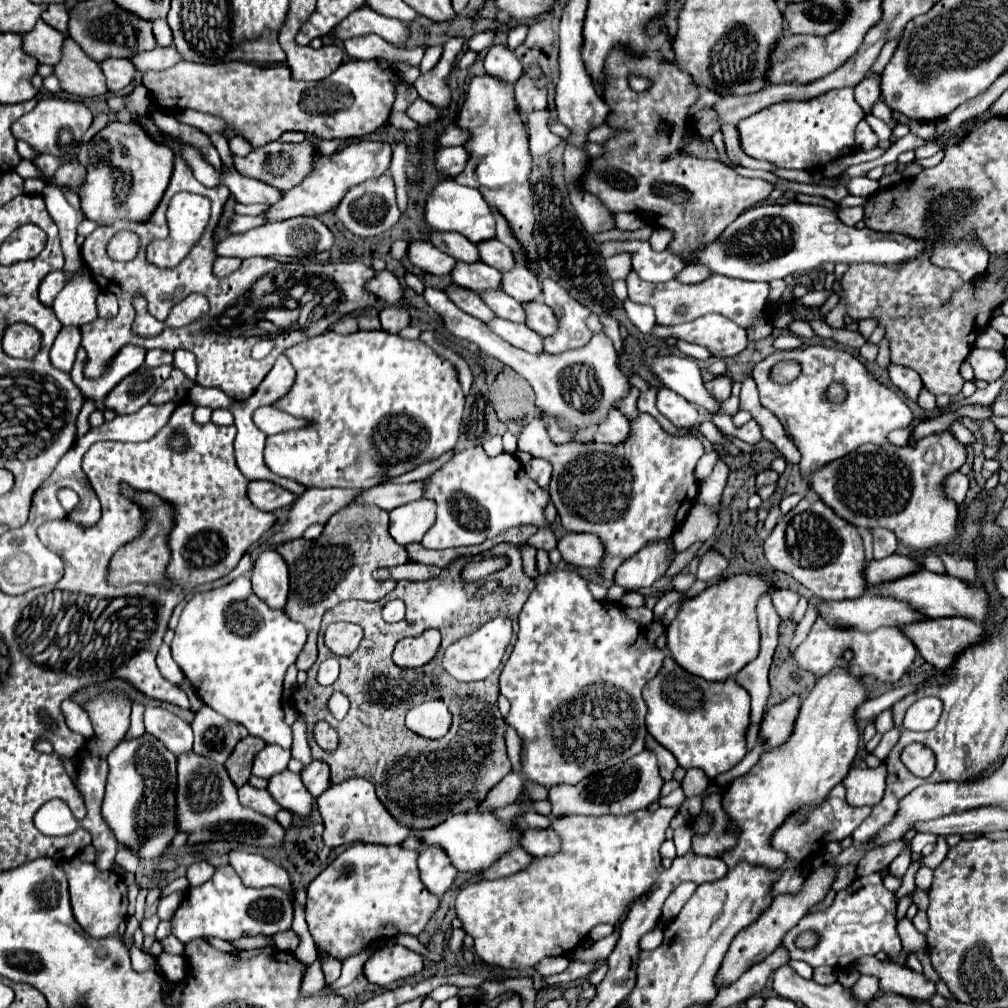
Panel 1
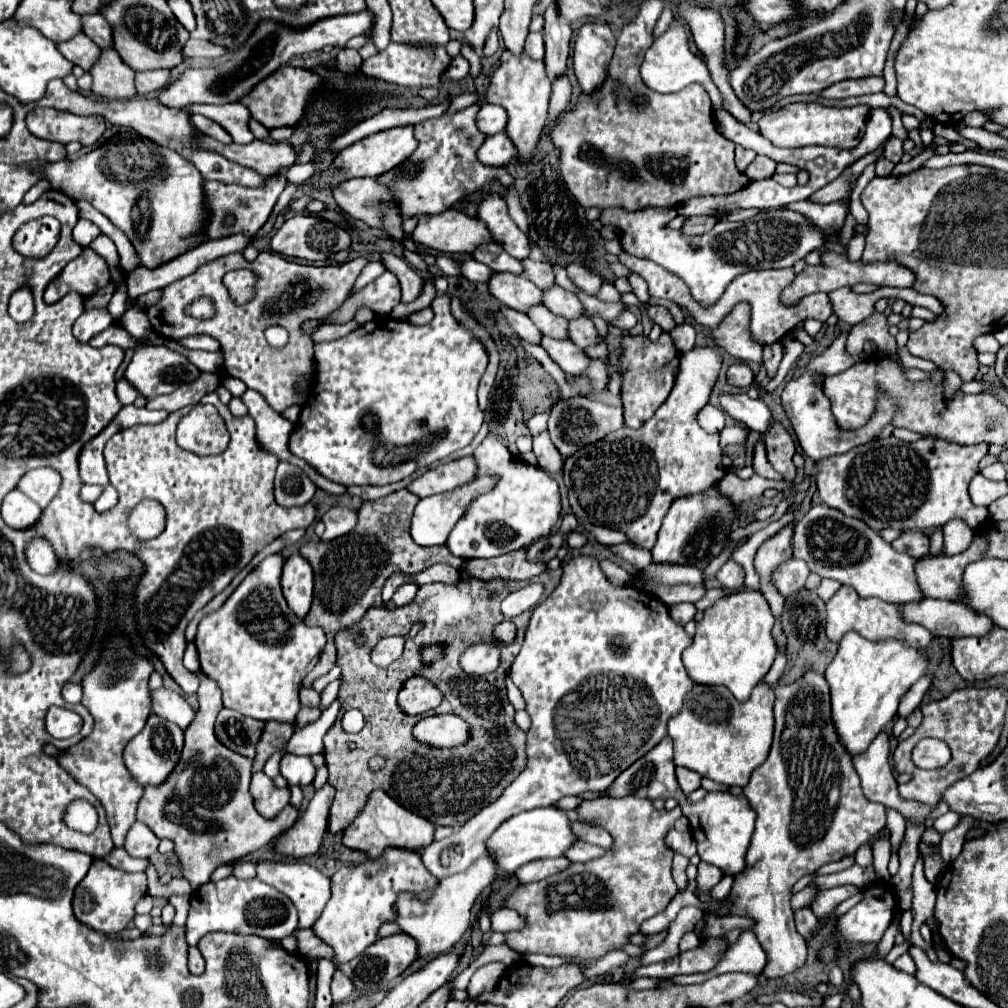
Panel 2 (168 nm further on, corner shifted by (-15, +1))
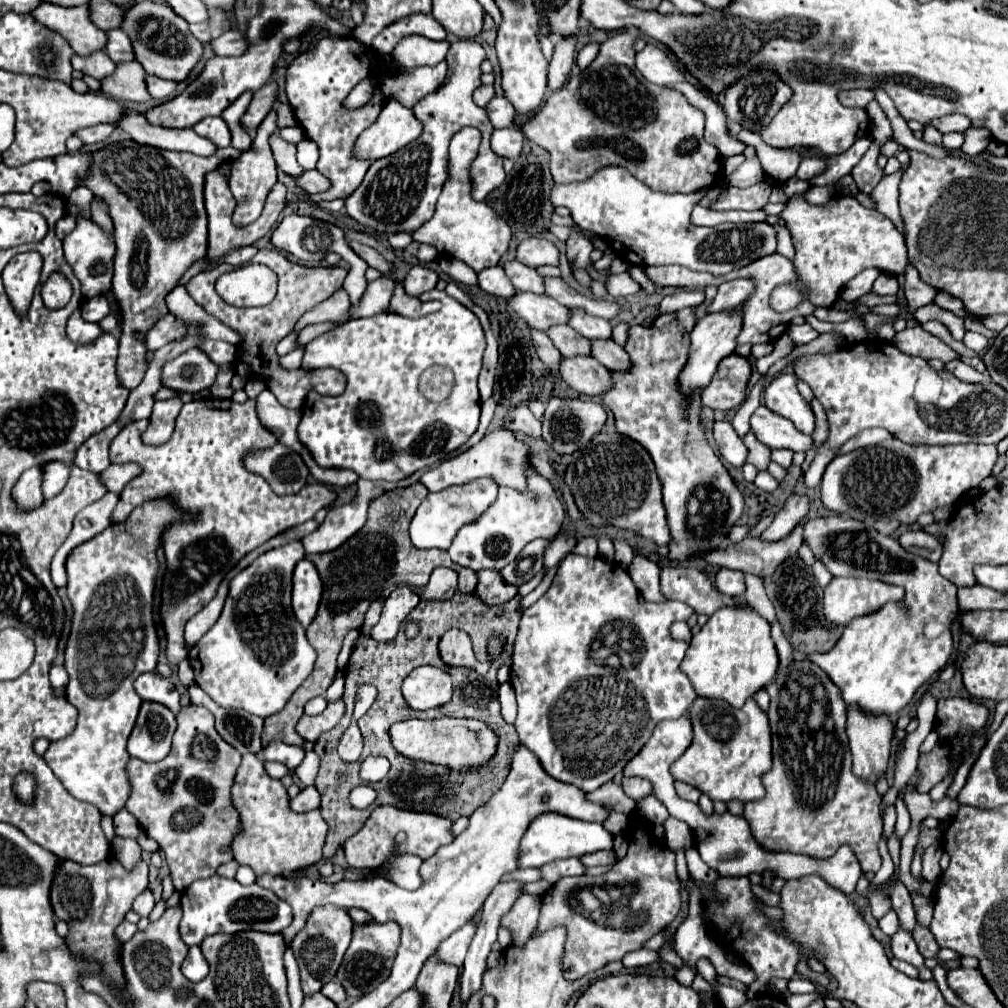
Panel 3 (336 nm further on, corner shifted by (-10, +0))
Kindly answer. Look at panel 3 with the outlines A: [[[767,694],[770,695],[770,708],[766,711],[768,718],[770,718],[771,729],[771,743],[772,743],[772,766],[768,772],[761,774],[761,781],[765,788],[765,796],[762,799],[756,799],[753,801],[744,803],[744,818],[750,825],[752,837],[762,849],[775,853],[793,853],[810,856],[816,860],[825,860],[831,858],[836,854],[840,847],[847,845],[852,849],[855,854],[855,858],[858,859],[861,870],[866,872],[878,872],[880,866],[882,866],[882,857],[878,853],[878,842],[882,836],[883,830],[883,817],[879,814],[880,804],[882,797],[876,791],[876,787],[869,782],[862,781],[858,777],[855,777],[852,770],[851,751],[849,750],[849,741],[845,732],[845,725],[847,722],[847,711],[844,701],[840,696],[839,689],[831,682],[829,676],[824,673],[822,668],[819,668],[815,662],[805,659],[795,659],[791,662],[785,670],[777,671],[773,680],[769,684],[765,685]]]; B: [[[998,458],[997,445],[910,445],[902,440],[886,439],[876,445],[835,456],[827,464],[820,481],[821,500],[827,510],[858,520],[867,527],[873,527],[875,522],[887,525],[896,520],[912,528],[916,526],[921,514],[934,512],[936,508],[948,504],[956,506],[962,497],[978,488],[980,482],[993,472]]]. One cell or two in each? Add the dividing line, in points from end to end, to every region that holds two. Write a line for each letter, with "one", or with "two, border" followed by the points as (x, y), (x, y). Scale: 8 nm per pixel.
A: one
B: one

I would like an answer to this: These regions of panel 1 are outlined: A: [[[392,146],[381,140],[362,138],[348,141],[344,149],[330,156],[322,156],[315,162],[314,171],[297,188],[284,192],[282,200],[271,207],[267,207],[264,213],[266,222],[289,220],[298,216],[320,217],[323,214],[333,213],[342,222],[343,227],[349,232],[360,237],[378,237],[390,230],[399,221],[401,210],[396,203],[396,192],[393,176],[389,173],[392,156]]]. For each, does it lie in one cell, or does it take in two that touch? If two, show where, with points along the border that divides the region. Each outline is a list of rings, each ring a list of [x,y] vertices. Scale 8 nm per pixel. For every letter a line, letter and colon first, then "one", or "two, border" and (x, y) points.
A: two, border (388, 171), (386, 170), (380, 175), (370, 177), (352, 187), (343, 196), (333, 212)

